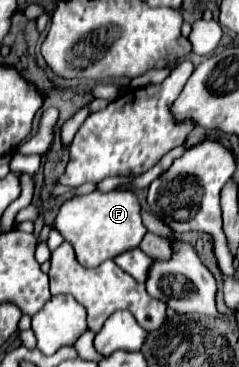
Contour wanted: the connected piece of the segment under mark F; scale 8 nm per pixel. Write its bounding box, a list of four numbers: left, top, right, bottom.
[54,188,146,268]

